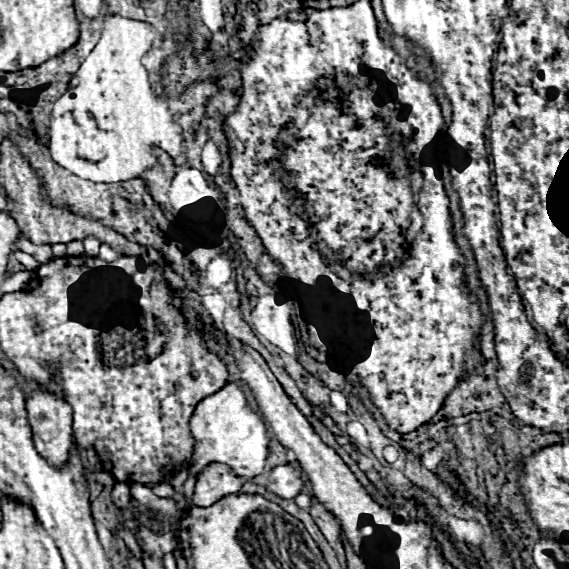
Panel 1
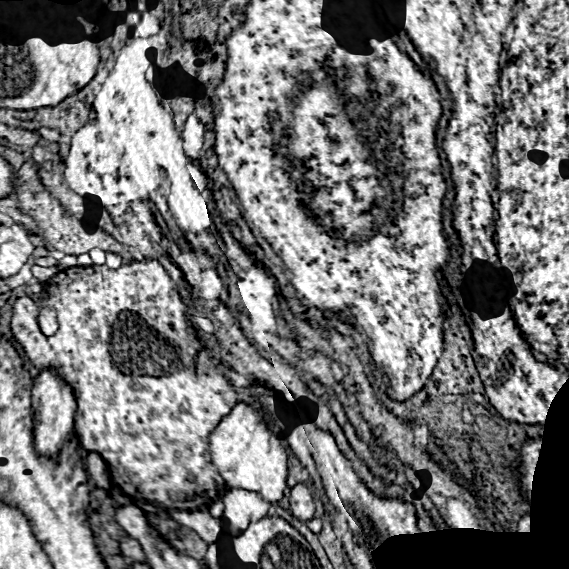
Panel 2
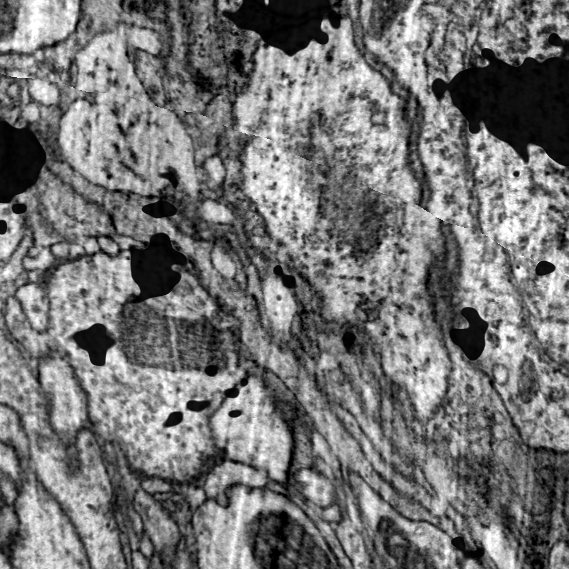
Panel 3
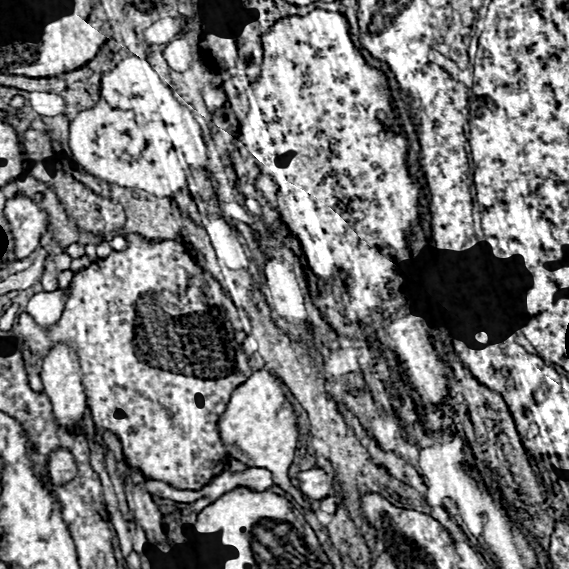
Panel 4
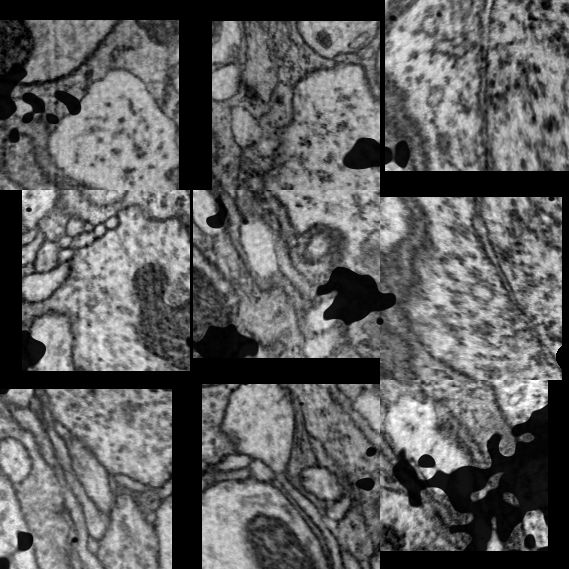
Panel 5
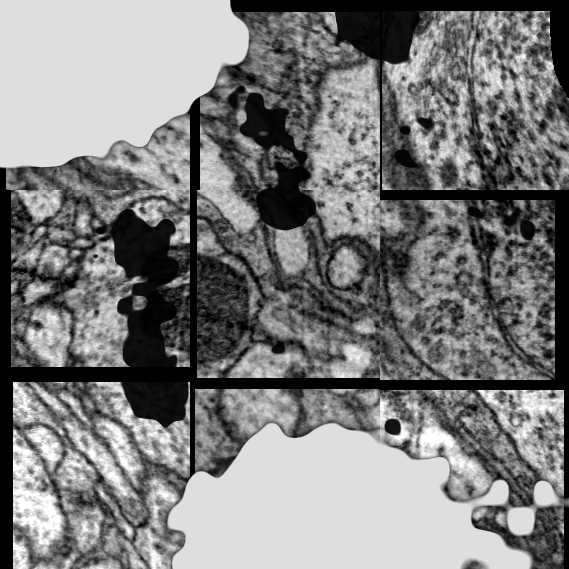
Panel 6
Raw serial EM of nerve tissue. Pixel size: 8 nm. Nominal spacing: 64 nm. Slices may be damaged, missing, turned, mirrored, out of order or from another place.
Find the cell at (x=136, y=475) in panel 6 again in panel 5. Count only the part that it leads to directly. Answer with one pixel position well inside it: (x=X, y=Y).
(x=89, y=470)

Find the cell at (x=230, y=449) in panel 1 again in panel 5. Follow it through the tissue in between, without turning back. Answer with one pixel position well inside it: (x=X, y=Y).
(x=260, y=421)

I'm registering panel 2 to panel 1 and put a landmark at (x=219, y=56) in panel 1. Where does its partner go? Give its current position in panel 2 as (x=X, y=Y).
(x=201, y=22)

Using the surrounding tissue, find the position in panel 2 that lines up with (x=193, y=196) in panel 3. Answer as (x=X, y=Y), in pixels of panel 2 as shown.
(x=185, y=196)

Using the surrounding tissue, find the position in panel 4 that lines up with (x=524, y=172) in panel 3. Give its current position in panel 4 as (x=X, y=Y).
(x=529, y=177)

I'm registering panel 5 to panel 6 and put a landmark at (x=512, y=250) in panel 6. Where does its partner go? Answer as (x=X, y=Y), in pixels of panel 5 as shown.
(x=528, y=269)

